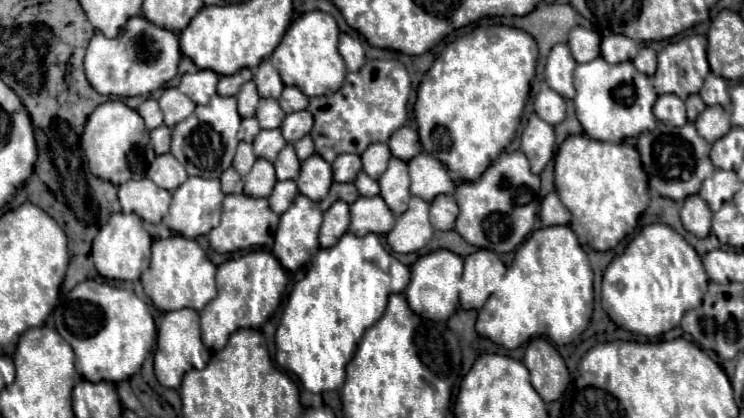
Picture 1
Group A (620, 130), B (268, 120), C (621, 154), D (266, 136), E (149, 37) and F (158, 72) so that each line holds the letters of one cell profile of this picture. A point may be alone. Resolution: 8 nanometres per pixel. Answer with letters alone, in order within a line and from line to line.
A
B
C
D
E F

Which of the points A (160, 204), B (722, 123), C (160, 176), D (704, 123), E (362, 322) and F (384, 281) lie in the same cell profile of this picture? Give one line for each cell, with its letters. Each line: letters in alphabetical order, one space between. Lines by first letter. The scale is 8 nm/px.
A
B D
C
E F

